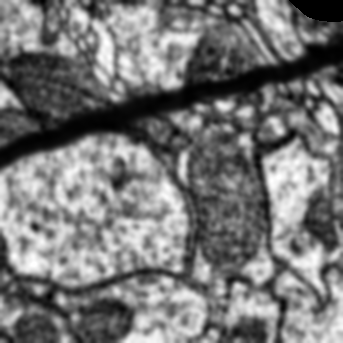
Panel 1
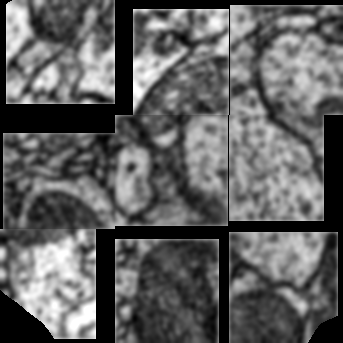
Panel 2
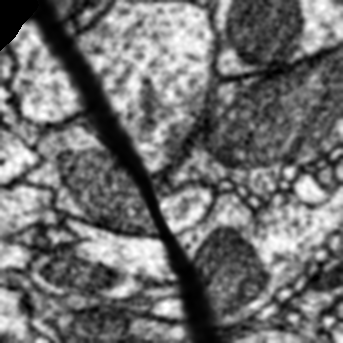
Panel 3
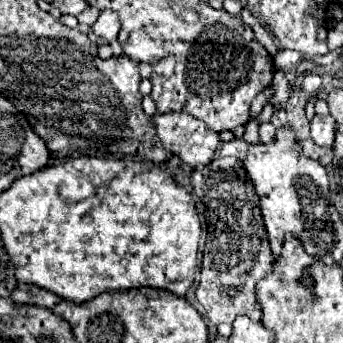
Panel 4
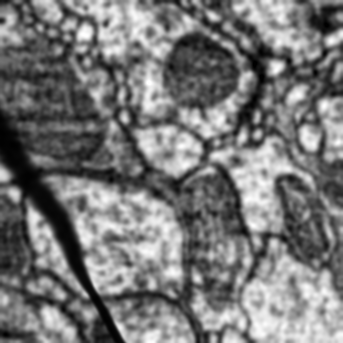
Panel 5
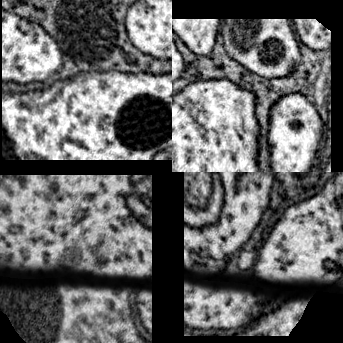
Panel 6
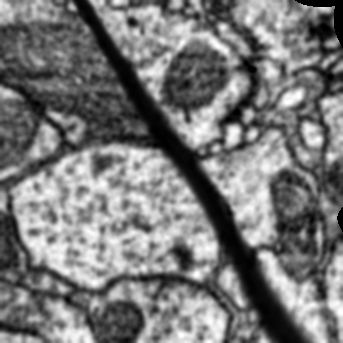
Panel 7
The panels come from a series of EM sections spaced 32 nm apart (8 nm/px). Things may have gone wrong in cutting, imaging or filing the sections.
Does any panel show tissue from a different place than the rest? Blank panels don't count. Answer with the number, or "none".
6

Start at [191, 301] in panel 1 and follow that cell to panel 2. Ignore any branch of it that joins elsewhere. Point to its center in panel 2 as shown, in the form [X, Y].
[320, 89]

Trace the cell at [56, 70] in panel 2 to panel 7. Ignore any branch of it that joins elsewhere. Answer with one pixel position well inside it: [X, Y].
[313, 133]

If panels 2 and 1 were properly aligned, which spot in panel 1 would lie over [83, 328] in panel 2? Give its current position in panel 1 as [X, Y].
[97, 36]

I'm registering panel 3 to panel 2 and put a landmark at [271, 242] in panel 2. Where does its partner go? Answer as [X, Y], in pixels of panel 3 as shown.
[179, 58]

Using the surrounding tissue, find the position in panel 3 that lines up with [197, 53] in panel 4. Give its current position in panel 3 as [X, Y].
[244, 258]

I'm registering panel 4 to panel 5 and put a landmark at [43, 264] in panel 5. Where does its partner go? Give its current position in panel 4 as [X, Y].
[25, 275]

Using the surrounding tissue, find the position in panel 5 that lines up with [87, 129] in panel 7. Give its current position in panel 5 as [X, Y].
[40, 161]

